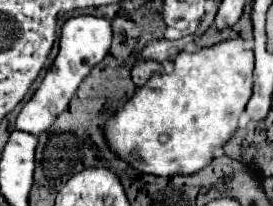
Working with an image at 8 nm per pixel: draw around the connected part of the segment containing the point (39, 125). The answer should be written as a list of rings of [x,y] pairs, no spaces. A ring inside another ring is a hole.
[[[97,16],[69,18],[61,30],[59,54],[53,62],[53,68],[45,74],[33,98],[21,108],[17,116],[17,128],[35,136],[47,130],[55,122],[55,118],[67,108],[67,102],[71,102],[79,84],[83,82],[83,78],[87,78],[91,68],[97,66],[107,56],[107,50],[111,48],[111,40],[113,40],[113,28],[107,18],[97,18]]]

